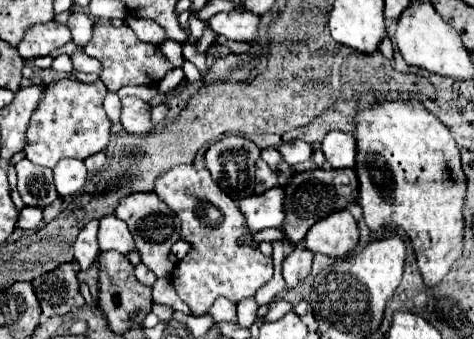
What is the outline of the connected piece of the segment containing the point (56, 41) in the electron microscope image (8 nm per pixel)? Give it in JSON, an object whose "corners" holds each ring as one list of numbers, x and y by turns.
{"corners":[[50,20,44,24,34,24,26,30,24,38,20,40,20,44,16,46,16,50,20,52,20,56,24,60,30,58,38,58,38,56,48,56,52,50,68,44,72,40,68,26]]}

